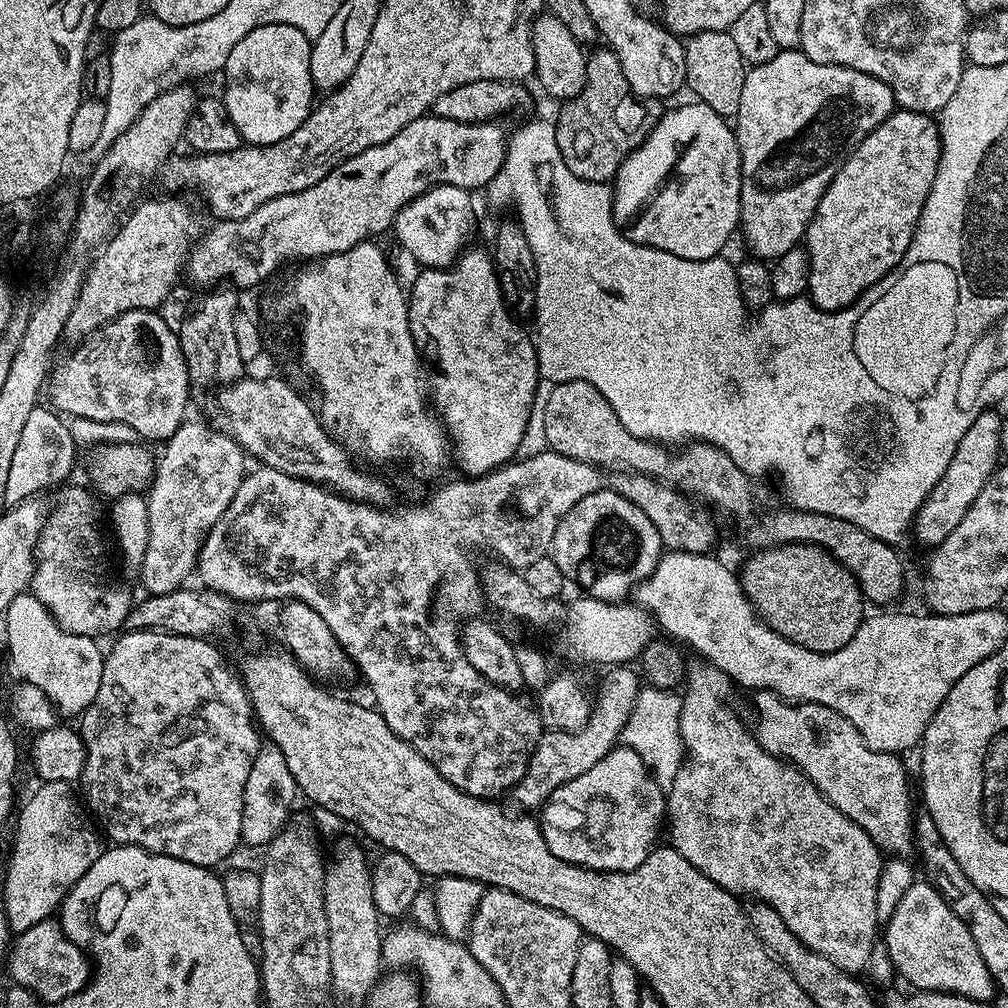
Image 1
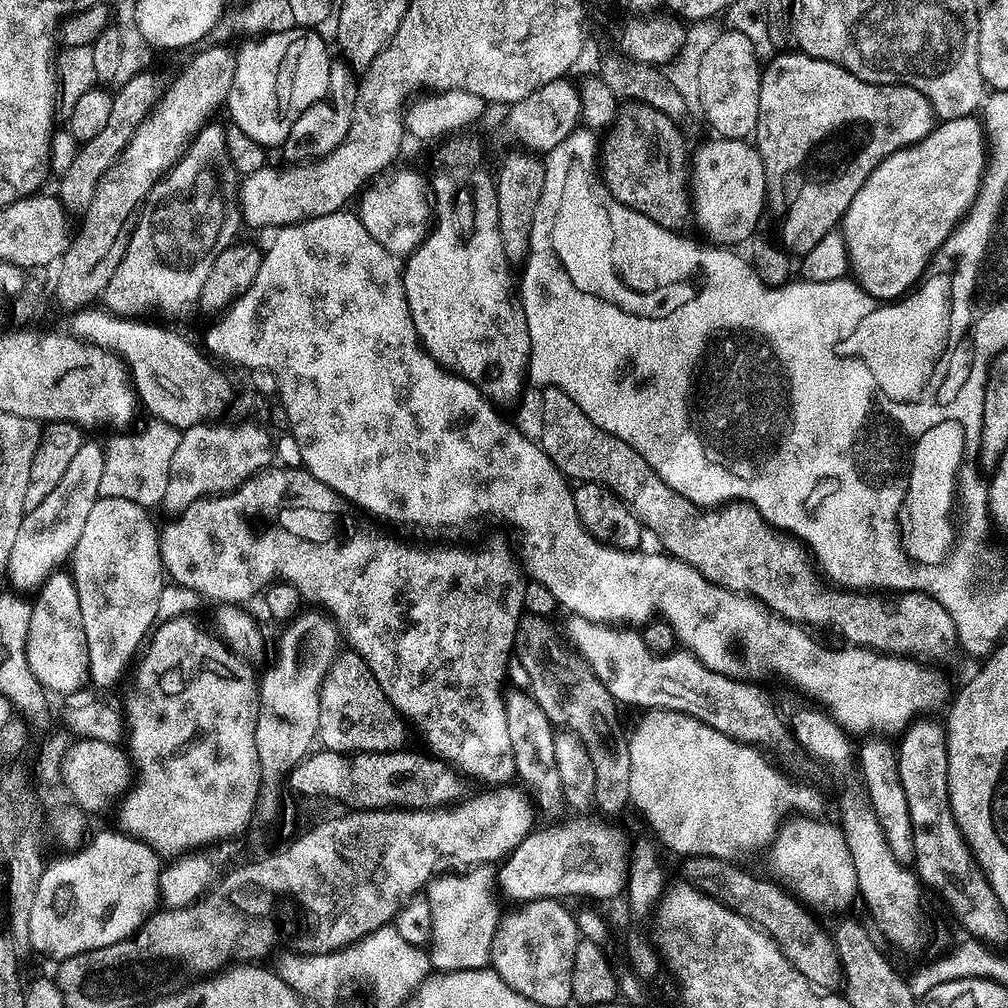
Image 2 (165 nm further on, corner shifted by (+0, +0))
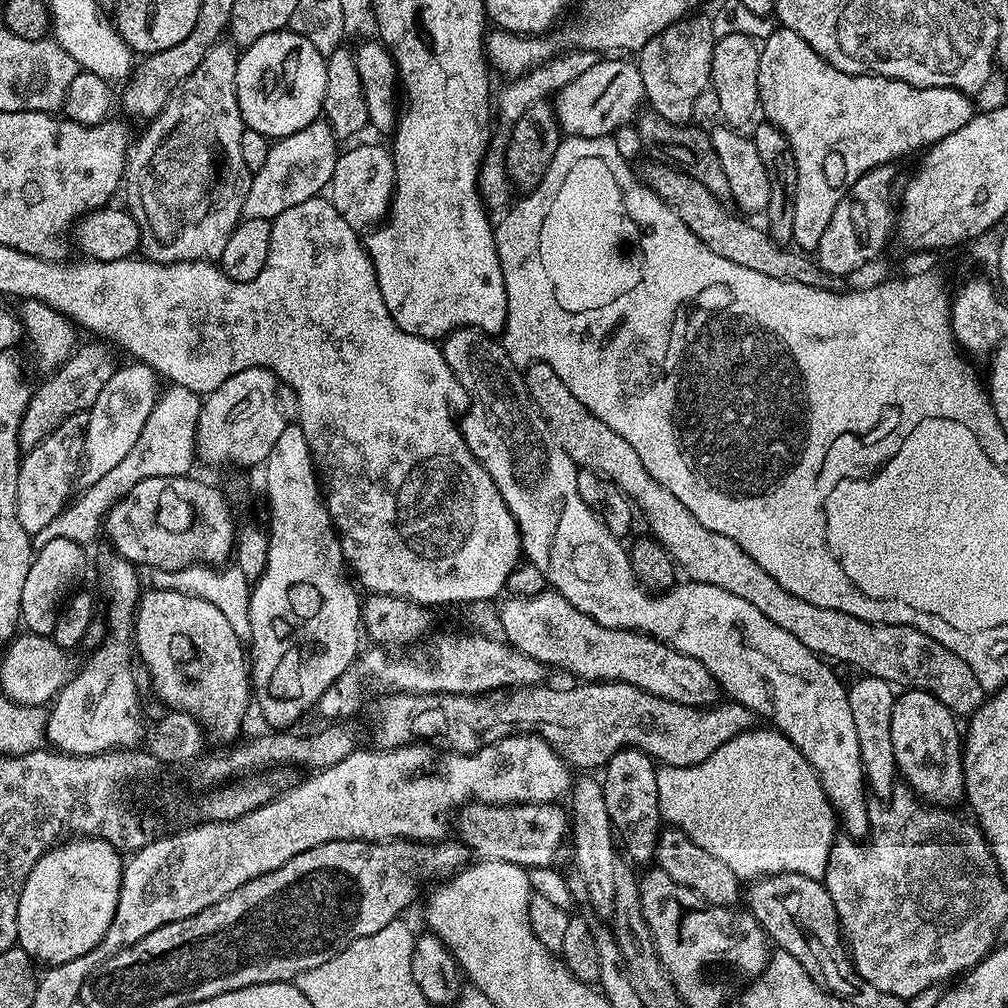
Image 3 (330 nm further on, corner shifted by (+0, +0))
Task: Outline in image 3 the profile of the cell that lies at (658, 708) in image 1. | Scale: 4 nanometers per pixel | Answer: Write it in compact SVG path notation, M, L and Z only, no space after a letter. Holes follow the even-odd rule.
M768 726L753 727L746 732L739 732L738 735L730 738L728 742L722 746L718 746L716 750L708 758L700 764L691 764L685 768L670 768L660 766L656 769L658 798L660 799L660 815L671 827L677 828L685 832L691 840L698 846L702 846L702 850L706 850L706 854L714 854L714 858L726 862L726 866L730 866L730 870L734 870L734 874L739 876L741 881L751 882L759 880L762 876L777 876L778 874L802 874L809 876L815 880L820 880L824 873L830 867L832 859L832 846L838 839L838 820L833 813L831 804L826 794L820 786L820 780L815 769L812 768L810 762L792 745L781 732L777 732Z

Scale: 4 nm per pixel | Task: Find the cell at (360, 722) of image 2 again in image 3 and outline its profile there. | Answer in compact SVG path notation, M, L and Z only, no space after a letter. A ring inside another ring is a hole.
M576 682L573 688L548 687L517 686L482 696L463 696L449 692L389 691L376 704L376 729L372 732L371 743L383 750L433 740L438 747L445 748L448 754L467 754L507 736L531 734L543 738L577 769L603 769L611 756L624 748L636 748L652 760L670 768L685 768L691 764L700 764L718 746L728 742L739 732L749 731L754 724L753 712L735 702L717 702L711 706L695 708L689 704L667 700L658 694L650 694L633 684L619 682Z

